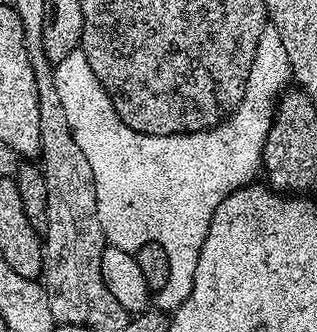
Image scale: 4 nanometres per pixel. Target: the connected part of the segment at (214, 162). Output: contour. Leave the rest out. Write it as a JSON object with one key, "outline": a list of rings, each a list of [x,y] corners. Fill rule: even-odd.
{"outline":[[[271,23],[265,24],[262,35],[259,36],[258,45],[255,47],[254,62],[250,67],[250,75],[247,77],[243,98],[240,100],[239,107],[235,109],[231,116],[221,121],[216,128],[203,129],[200,133],[179,133],[178,135],[155,137],[145,133],[136,133],[130,127],[126,127],[126,123],[122,123],[118,111],[114,111],[114,103],[110,99],[110,95],[98,83],[94,71],[90,71],[90,63],[86,63],[86,55],[83,49],[79,48],[70,51],[70,55],[66,55],[66,59],[55,62],[54,84],[58,87],[58,95],[62,99],[62,107],[66,107],[66,119],[70,122],[70,131],[74,135],[74,139],[78,139],[78,147],[82,147],[83,153],[86,154],[86,159],[90,162],[90,171],[94,171],[94,187],[96,188],[96,202],[98,203],[98,223],[102,223],[105,242],[111,248],[121,249],[134,255],[146,243],[153,241],[164,248],[166,255],[170,259],[170,280],[166,283],[166,287],[162,287],[162,291],[154,294],[155,308],[161,311],[175,311],[190,295],[190,291],[194,287],[194,271],[198,267],[198,255],[202,251],[202,243],[206,243],[206,231],[210,231],[210,219],[214,215],[218,203],[222,203],[222,199],[226,199],[226,195],[230,195],[234,190],[249,184],[255,178],[252,176],[261,172],[265,139],[272,125],[275,102],[291,82],[291,76],[292,68],[290,67],[289,55],[286,54],[286,47],[282,44],[281,36]]]}

